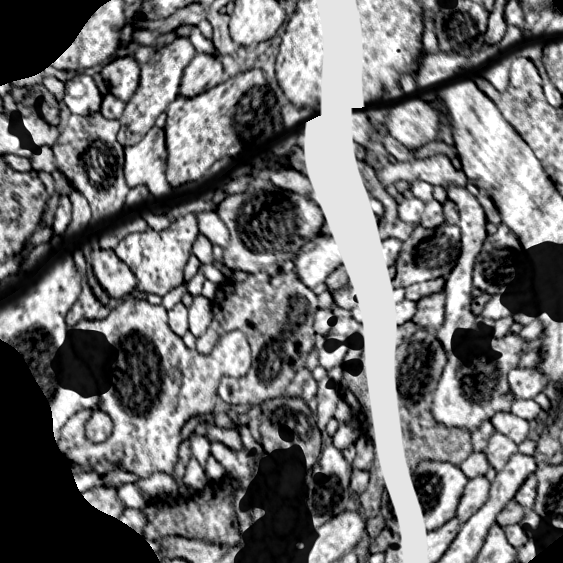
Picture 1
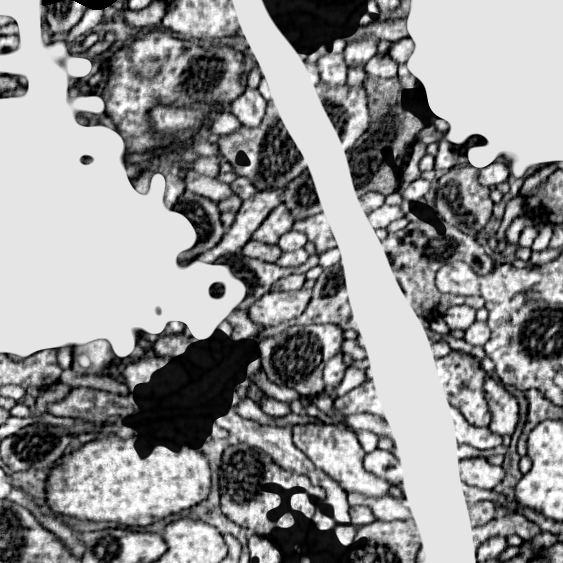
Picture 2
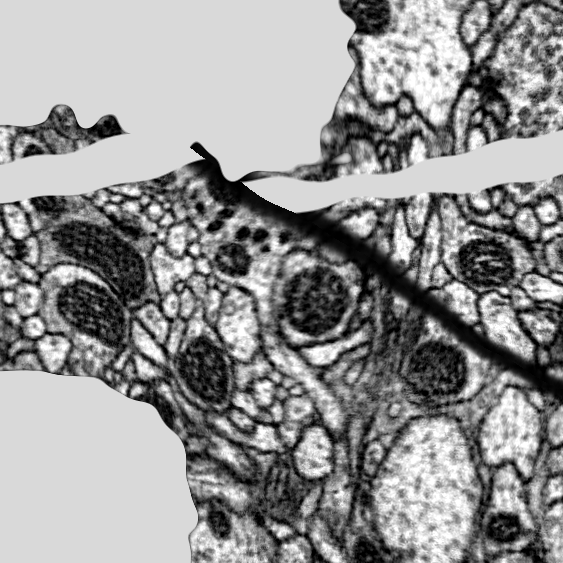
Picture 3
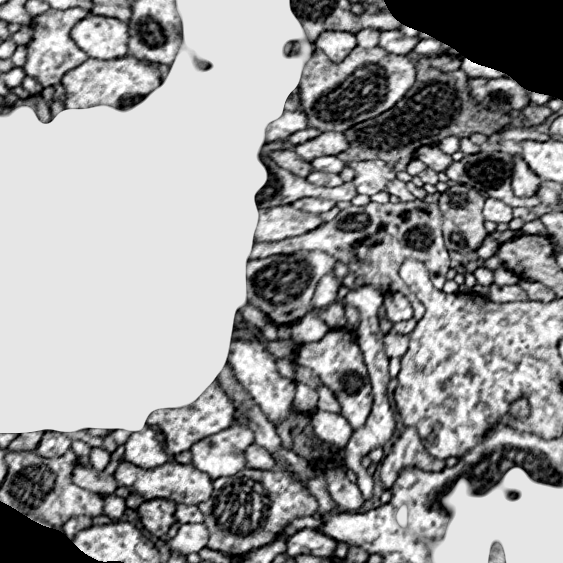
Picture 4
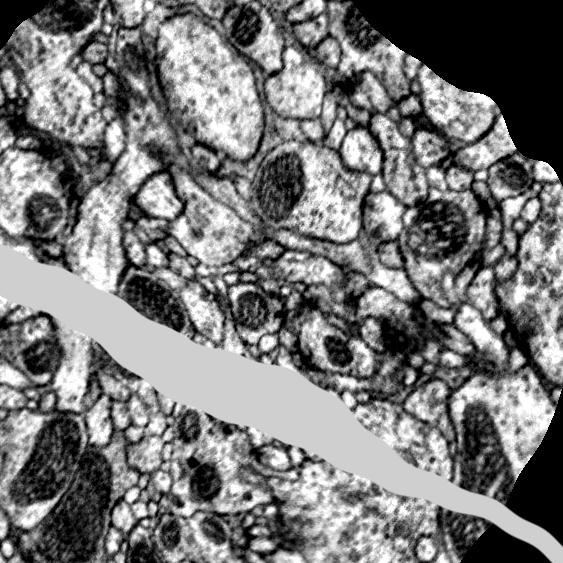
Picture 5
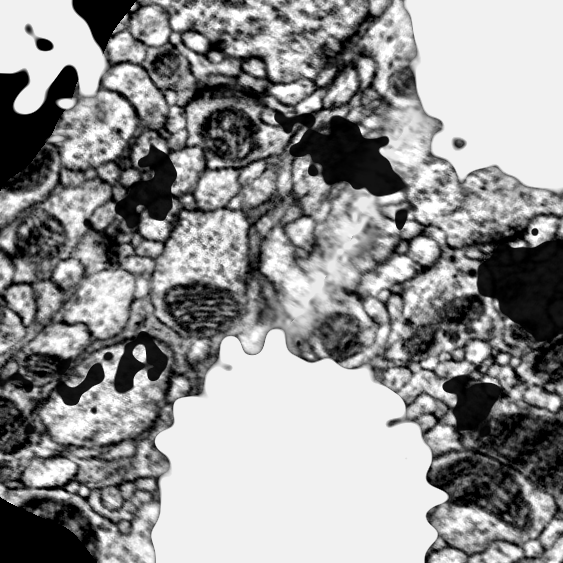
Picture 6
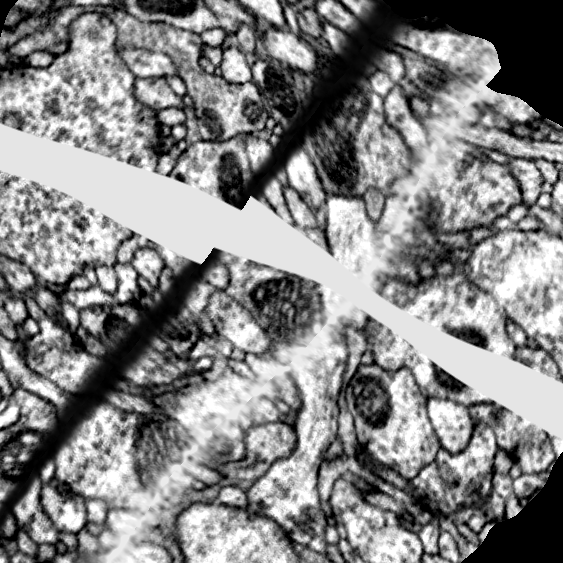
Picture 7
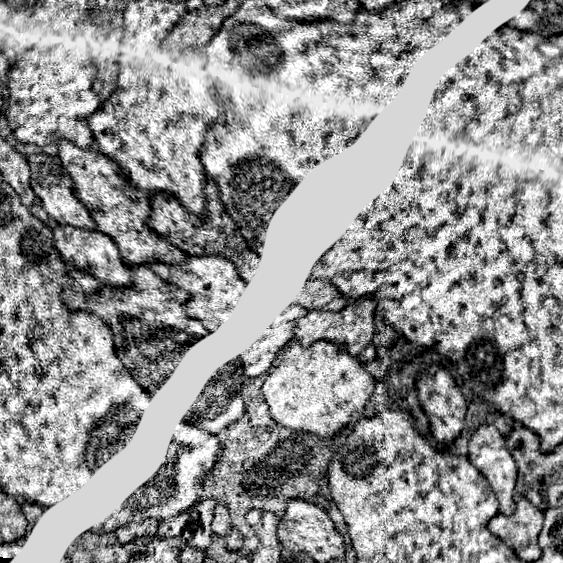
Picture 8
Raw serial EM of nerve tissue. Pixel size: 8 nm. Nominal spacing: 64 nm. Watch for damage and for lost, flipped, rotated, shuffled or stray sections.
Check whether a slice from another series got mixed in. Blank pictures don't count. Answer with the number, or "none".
8

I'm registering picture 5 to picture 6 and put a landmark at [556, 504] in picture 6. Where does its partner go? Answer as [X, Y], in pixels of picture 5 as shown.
[22, 531]

